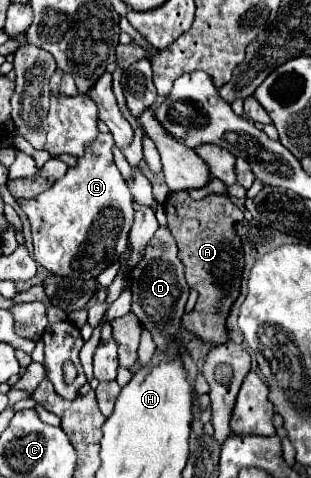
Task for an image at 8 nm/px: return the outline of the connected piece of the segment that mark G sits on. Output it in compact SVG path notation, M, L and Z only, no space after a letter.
M110 133L98 135L98 139L86 149L86 155L78 159L78 165L74 169L68 169L66 175L58 179L50 189L46 189L34 199L18 201L32 225L34 259L50 273L62 277L84 277L84 279L98 277L116 257L120 257L126 251L128 231L134 221L134 201L124 177L114 165L112 145L114 139L110 137Z

